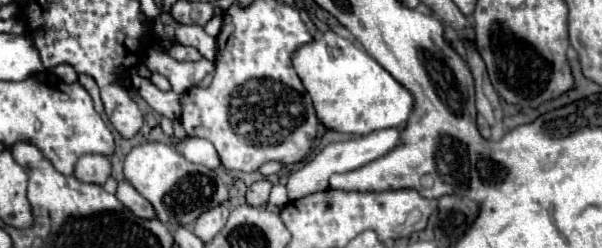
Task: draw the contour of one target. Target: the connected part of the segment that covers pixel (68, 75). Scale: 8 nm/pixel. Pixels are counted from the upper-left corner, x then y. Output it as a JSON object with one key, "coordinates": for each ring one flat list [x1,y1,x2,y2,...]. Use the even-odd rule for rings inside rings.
{"coordinates":[[62,64,62,66,56,66,56,68,52,68,52,72,56,72,64,82,68,82,68,84,72,84,72,82,76,82,78,80,78,74,76,74,76,70,72,68,72,66,68,66,68,64]]}

